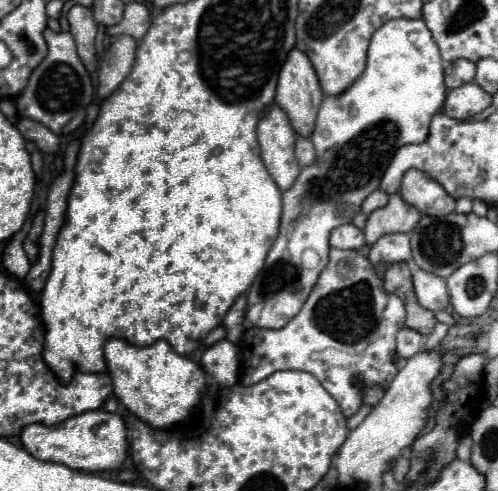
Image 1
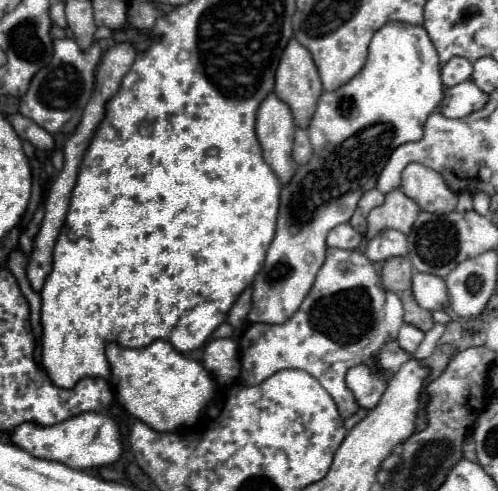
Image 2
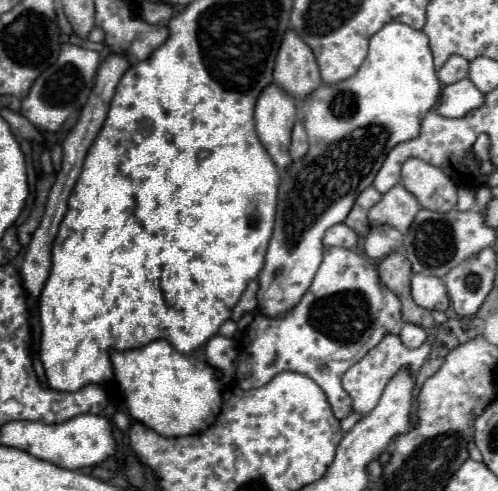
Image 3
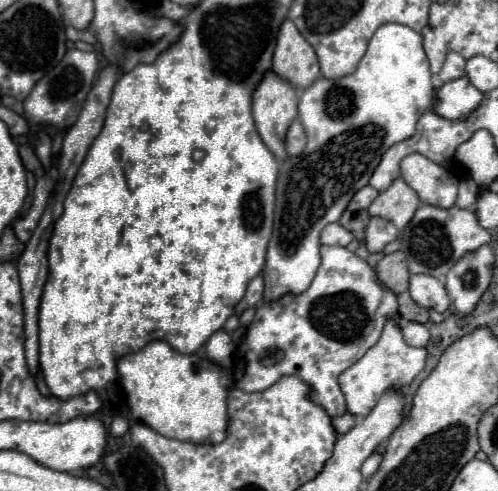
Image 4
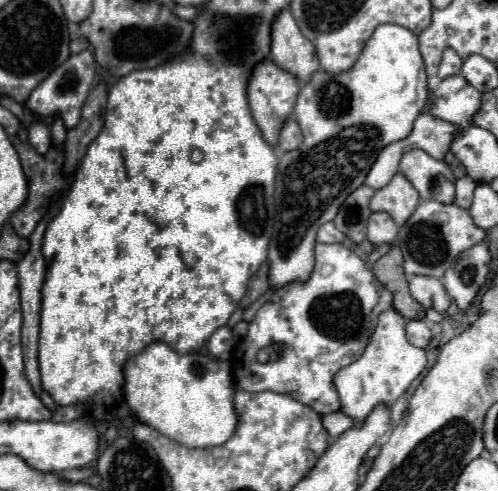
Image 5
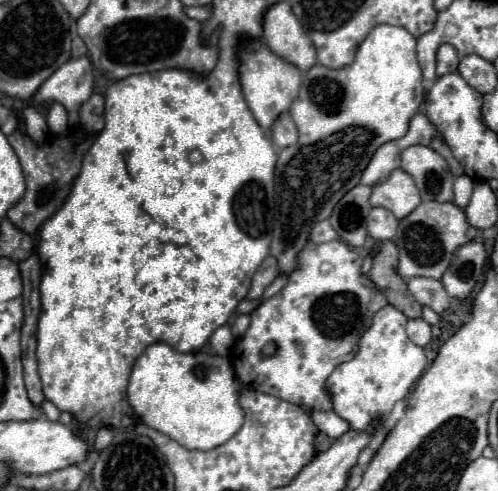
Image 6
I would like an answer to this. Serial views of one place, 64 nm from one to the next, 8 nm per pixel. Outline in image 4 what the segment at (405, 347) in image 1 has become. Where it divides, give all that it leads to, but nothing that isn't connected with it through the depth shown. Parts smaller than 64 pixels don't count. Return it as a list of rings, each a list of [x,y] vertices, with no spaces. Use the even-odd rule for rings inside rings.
[[[404,322],[402,336],[404,336],[406,344],[410,344],[410,346],[426,346],[428,340],[430,340],[428,326],[418,324],[418,322]]]

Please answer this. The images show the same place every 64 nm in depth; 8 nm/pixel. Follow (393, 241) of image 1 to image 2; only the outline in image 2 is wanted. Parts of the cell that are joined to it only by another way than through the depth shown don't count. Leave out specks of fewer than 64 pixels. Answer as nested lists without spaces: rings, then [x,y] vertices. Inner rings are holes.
[[[386,230],[376,238],[368,240],[366,256],[372,262],[382,262],[392,256],[408,256],[408,242],[406,236],[398,230]]]

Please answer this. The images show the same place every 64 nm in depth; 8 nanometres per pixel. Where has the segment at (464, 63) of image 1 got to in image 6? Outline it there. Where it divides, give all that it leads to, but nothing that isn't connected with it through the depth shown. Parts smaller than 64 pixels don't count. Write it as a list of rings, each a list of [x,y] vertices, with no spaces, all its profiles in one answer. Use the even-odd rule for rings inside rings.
[[[444,44],[438,50],[438,70],[436,70],[438,76],[444,76],[448,72],[456,72],[458,64],[460,64],[460,58],[458,58],[456,50],[450,44]]]

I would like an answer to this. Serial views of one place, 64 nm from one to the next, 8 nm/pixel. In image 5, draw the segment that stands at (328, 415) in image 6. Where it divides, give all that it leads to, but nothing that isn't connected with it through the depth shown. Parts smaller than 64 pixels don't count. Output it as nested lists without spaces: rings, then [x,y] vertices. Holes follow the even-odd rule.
[[[342,412],[326,414],[326,416],[322,416],[322,420],[324,420],[324,426],[326,426],[326,430],[328,430],[328,434],[332,438],[340,436],[342,432],[346,432],[346,430],[350,430],[354,426],[354,420],[350,416],[342,414]]]

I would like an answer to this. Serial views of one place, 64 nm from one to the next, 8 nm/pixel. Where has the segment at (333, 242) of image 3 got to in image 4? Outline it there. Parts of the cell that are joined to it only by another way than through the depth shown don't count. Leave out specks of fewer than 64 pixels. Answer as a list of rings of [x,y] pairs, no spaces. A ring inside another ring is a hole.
[[[328,224],[324,230],[322,230],[322,244],[340,244],[340,246],[348,246],[354,236],[346,230],[346,228],[340,228],[340,224]]]

